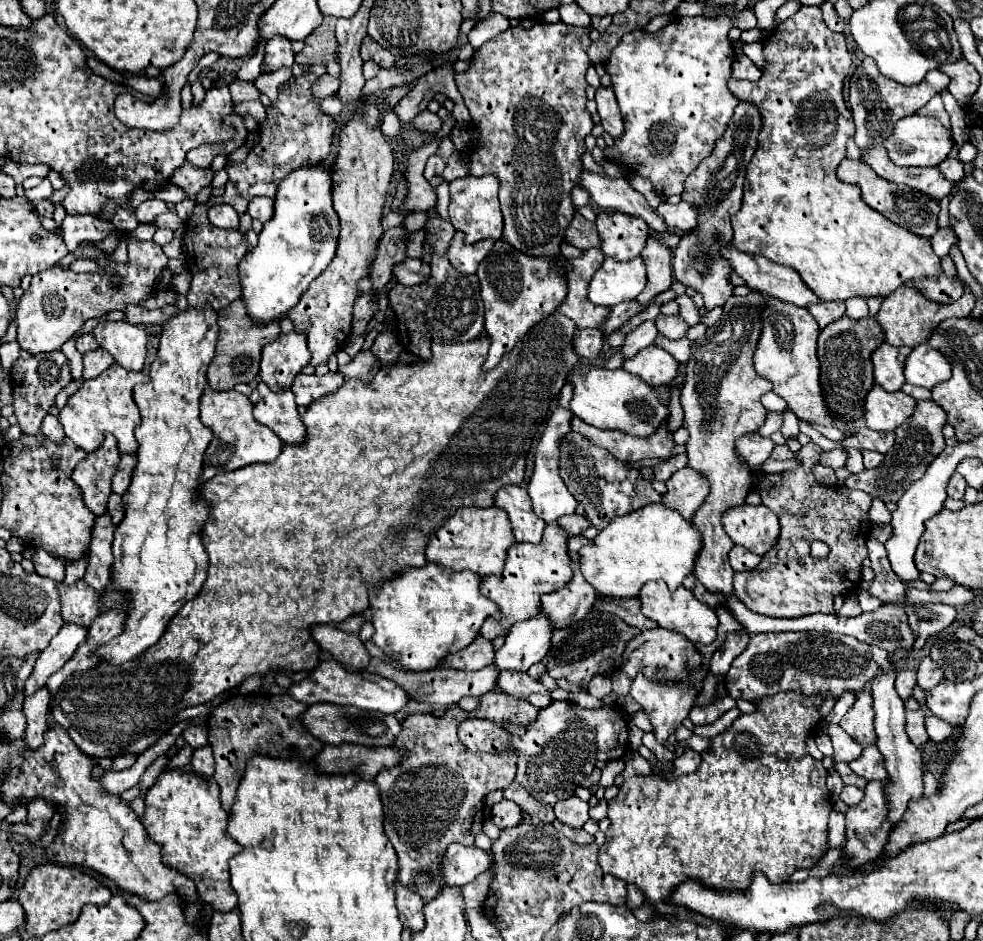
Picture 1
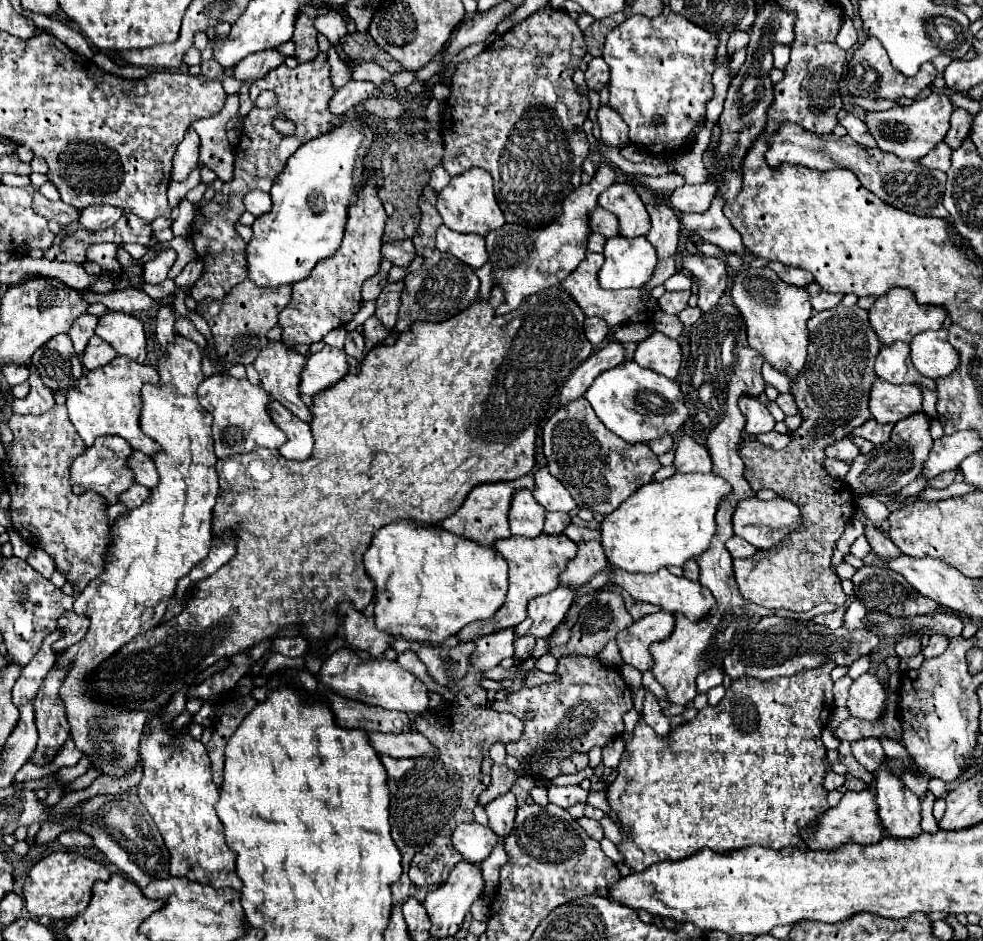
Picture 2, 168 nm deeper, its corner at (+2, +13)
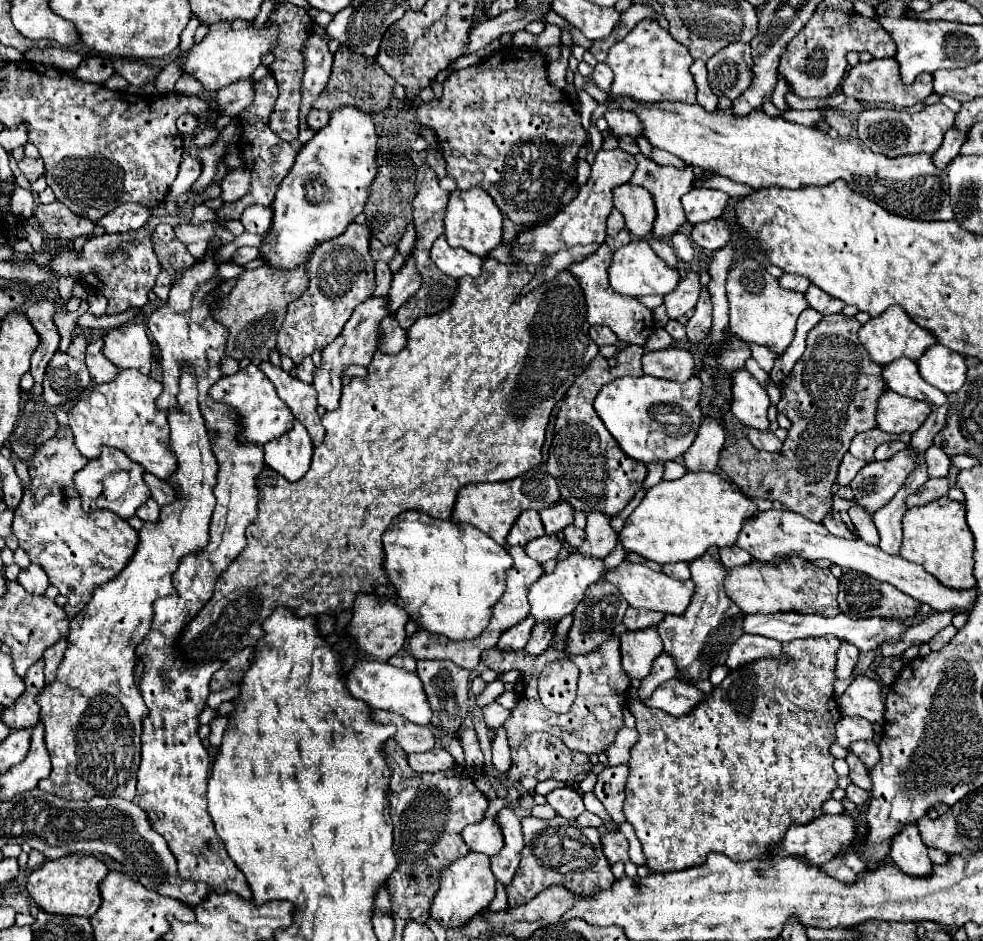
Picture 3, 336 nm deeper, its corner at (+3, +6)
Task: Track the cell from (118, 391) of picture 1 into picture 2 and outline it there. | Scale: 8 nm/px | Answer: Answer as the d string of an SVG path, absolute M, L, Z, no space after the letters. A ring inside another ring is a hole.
M125 356L113 358L113 362L105 364L103 368L97 368L93 372L85 372L77 386L67 392L67 410L69 420L77 428L79 436L87 446L93 444L97 436L103 434L117 434L125 438L135 450L141 450L145 454L159 452L159 444L147 438L139 428L139 410L141 410L141 386L145 382L159 382L159 374L153 366L137 364L135 360L129 360Z

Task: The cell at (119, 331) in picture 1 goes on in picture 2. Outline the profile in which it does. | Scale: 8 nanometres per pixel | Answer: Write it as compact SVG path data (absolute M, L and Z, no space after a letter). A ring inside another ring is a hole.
M107 312L99 318L95 334L109 342L119 356L145 362L145 330L139 318L125 312Z

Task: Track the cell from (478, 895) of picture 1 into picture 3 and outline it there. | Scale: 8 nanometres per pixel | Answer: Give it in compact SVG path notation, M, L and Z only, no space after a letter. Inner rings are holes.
M532 733L516 749L512 749L512 767L508 771L508 777L514 779L514 783L518 783L520 777L536 777L538 781L574 781L578 773L590 773L592 769L594 765L590 763L588 755L568 749L558 737L552 737L548 733Z

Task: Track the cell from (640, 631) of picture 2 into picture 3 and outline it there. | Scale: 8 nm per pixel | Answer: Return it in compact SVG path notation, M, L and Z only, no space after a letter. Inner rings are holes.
M654 627L644 631L624 631L620 635L620 653L622 653L622 669L630 679L644 679L654 659L662 653L662 641Z

